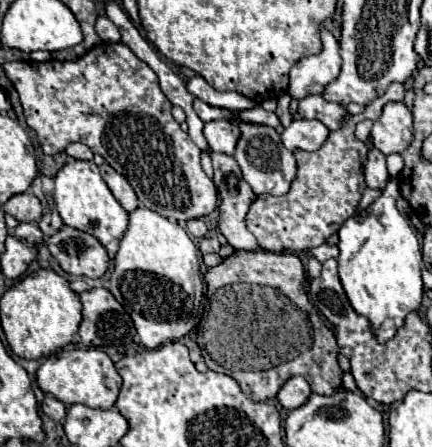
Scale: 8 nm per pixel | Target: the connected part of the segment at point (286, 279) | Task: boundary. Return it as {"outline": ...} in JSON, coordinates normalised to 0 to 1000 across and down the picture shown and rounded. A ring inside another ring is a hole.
{"outline":[[[546,559],[519,577],[505,595],[472,613],[486,667],[486,702],[468,738],[468,796],[486,828],[528,837],[551,855],[560,877],[588,899],[616,899],[644,881],[671,841],[704,841],[727,881],[769,886],[792,872],[792,828],[778,810],[782,770],[773,743],[741,716],[731,689],[708,658],[708,609],[685,568],[639,568],[616,559],[569,564]],[[727,796],[745,801],[745,814],[727,810]]]}

